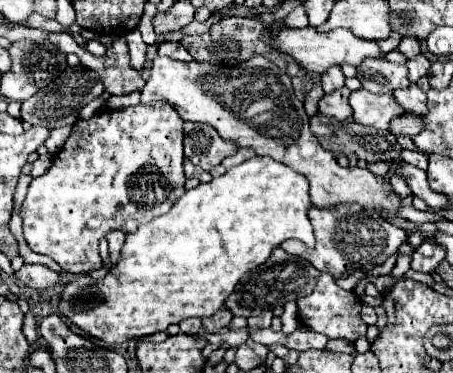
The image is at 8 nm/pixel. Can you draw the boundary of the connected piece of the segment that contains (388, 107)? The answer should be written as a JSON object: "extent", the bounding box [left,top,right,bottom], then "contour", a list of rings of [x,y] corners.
{"extent":[350,89,404,129],"contour":[[[366,89],[350,95],[350,107],[354,109],[354,121],[360,125],[372,125],[376,129],[388,129],[394,117],[400,117],[404,109],[396,103],[392,93],[376,95]]]}

